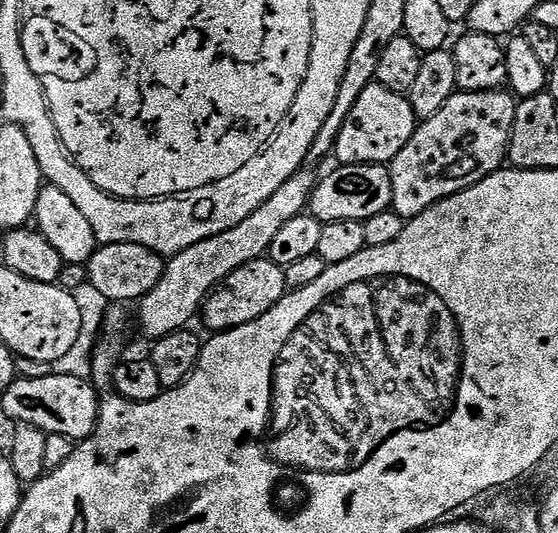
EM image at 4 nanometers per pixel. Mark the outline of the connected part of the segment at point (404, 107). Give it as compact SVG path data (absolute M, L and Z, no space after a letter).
M373 83L362 90L358 102L346 114L342 130L336 139L334 156L340 164L382 164L391 165L392 160L410 142L416 132L417 118L407 95L395 92L386 86Z

